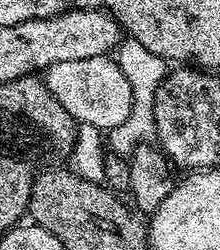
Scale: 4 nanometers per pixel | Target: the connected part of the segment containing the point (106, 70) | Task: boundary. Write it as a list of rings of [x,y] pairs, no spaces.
[[[107,55],[85,57],[81,61],[61,61],[46,68],[45,82],[49,93],[79,123],[95,125],[100,129],[122,128],[130,115],[131,82],[121,73],[118,63]]]

